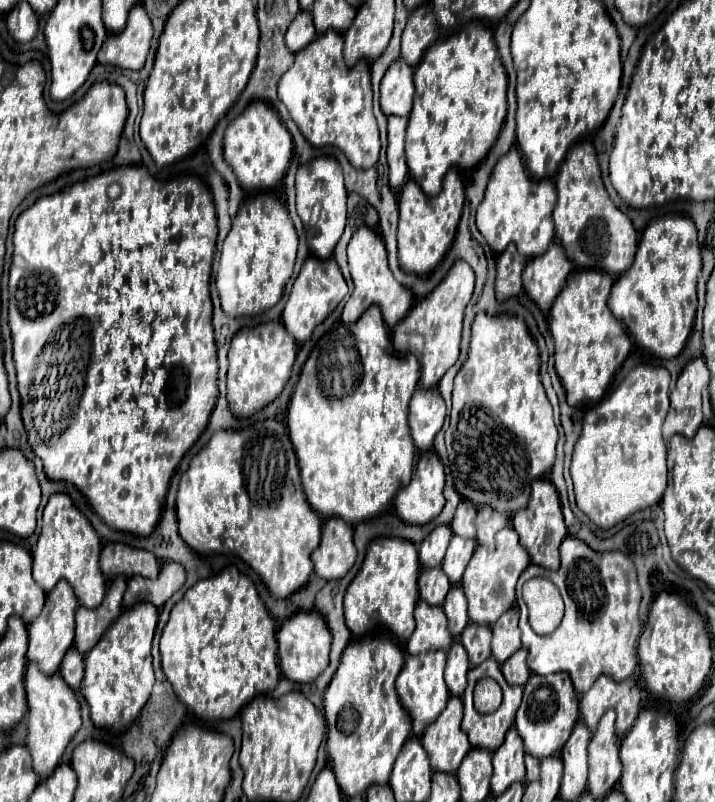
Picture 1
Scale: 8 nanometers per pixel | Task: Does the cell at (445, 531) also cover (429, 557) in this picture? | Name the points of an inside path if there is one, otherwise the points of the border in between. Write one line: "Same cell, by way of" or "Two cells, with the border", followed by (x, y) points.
Same cell, by way of (436, 544)

